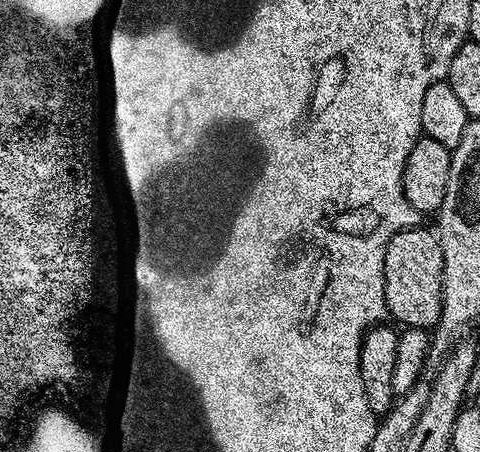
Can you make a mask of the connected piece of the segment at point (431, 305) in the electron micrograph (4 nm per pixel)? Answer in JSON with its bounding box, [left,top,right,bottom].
[386,227,447,330]

